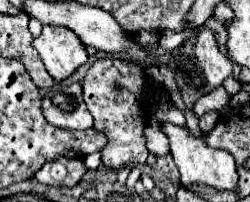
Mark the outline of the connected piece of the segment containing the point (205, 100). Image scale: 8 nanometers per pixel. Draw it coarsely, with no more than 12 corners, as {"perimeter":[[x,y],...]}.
{"perimeter":[[223,85],[195,103],[195,115],[223,111],[231,95]]}

